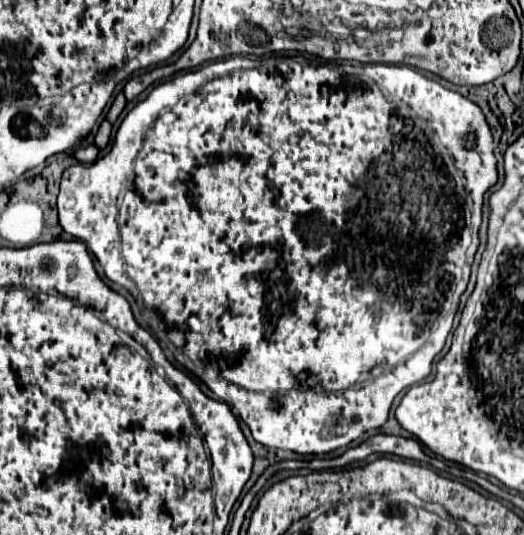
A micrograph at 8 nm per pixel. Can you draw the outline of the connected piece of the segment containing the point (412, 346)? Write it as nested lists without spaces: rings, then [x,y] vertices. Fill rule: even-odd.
[[[229,57],[223,61],[203,65],[201,69],[177,75],[175,79],[157,85],[143,101],[137,101],[137,105],[121,121],[111,151],[93,161],[91,165],[77,163],[69,167],[61,179],[57,209],[63,231],[73,235],[75,239],[81,239],[87,245],[87,249],[97,257],[105,275],[113,283],[131,293],[139,293],[139,301],[143,301],[147,307],[145,315],[149,311],[161,317],[165,325],[165,335],[169,343],[173,343],[175,359],[195,377],[199,377],[221,401],[225,401],[233,411],[237,411],[239,417],[251,429],[253,439],[265,447],[287,449],[299,455],[325,455],[339,447],[347,447],[351,441],[355,441],[357,437],[361,437],[371,429],[383,427],[393,399],[403,389],[409,389],[415,383],[429,377],[431,363],[445,345],[445,337],[453,327],[453,315],[459,306],[460,296],[470,279],[470,267],[479,246],[478,233],[473,236],[471,243],[471,226],[480,227],[483,195],[487,193],[489,187],[497,183],[497,159],[493,155],[493,139],[485,115],[473,101],[442,85],[440,80],[443,78],[435,73],[407,67],[403,63],[383,64],[387,65],[359,65],[359,67],[345,63],[305,65],[299,63],[297,59],[285,63],[283,59],[277,57]],[[459,169],[467,177],[467,189],[463,189]],[[465,253],[467,268],[463,268]],[[461,269],[463,284],[459,284],[455,290],[455,281],[461,279]],[[449,291],[451,291],[451,313],[445,311]]]

